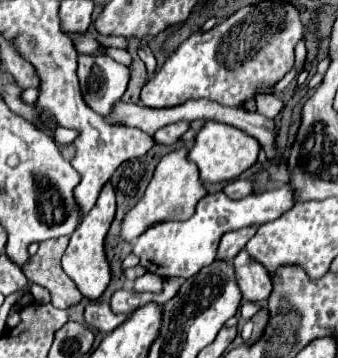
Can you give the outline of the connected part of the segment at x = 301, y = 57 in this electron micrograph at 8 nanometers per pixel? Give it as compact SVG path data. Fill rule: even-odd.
M303 38L299 44L295 47L295 64L294 66L300 72L303 70L305 63L307 60L307 48L306 48L306 40Z

